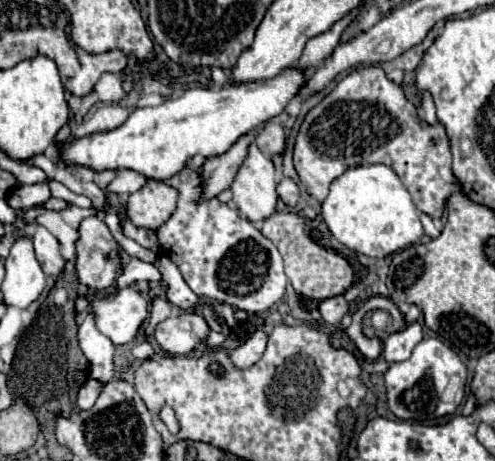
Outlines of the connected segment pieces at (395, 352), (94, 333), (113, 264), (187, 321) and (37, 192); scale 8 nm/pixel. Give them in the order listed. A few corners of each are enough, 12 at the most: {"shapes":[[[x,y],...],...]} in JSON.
{"shapes":[[[406,325],[384,339],[388,363],[406,361],[422,341],[422,327]],[[94,313],[78,329],[90,375],[114,375],[114,343],[96,329]],[[98,215],[78,227],[76,273],[108,289],[120,271],[118,243]],[[184,311],[156,325],[154,337],[170,355],[204,343],[208,323]],[[48,183],[18,185],[10,207],[24,209],[50,199]]]}

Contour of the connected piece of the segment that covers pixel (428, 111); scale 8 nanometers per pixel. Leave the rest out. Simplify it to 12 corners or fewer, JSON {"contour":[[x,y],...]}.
{"contour":[[428,93],[422,95],[420,107],[424,121],[436,125],[436,109]]}

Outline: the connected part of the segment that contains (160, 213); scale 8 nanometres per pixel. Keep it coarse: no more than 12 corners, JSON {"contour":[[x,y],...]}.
{"contour":[[148,181],[132,193],[126,215],[156,231],[176,211],[178,191]]}

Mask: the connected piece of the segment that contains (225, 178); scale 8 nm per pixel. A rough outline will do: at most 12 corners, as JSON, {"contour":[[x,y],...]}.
{"contour":[[256,131],[226,153],[208,157],[206,197],[228,189],[248,155]]}

